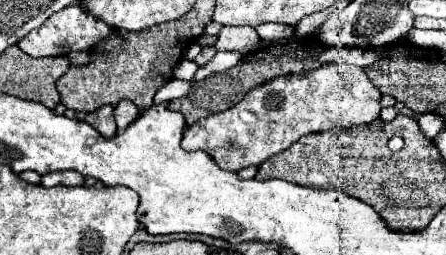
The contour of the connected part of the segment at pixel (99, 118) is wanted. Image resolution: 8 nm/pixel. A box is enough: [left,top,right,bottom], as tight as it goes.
[86,106,116,138]

